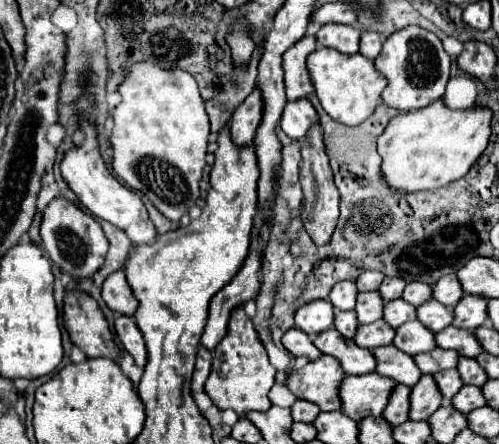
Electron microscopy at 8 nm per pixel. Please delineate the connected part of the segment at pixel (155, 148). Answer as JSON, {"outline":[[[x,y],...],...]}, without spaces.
{"outline":[[[137,62],[129,68],[127,78],[119,84],[121,102],[113,110],[113,130],[109,136],[113,148],[113,172],[127,186],[143,192],[169,220],[179,222],[183,212],[189,212],[199,198],[199,180],[203,176],[209,118],[195,78],[181,68],[159,68],[153,62]]]}

